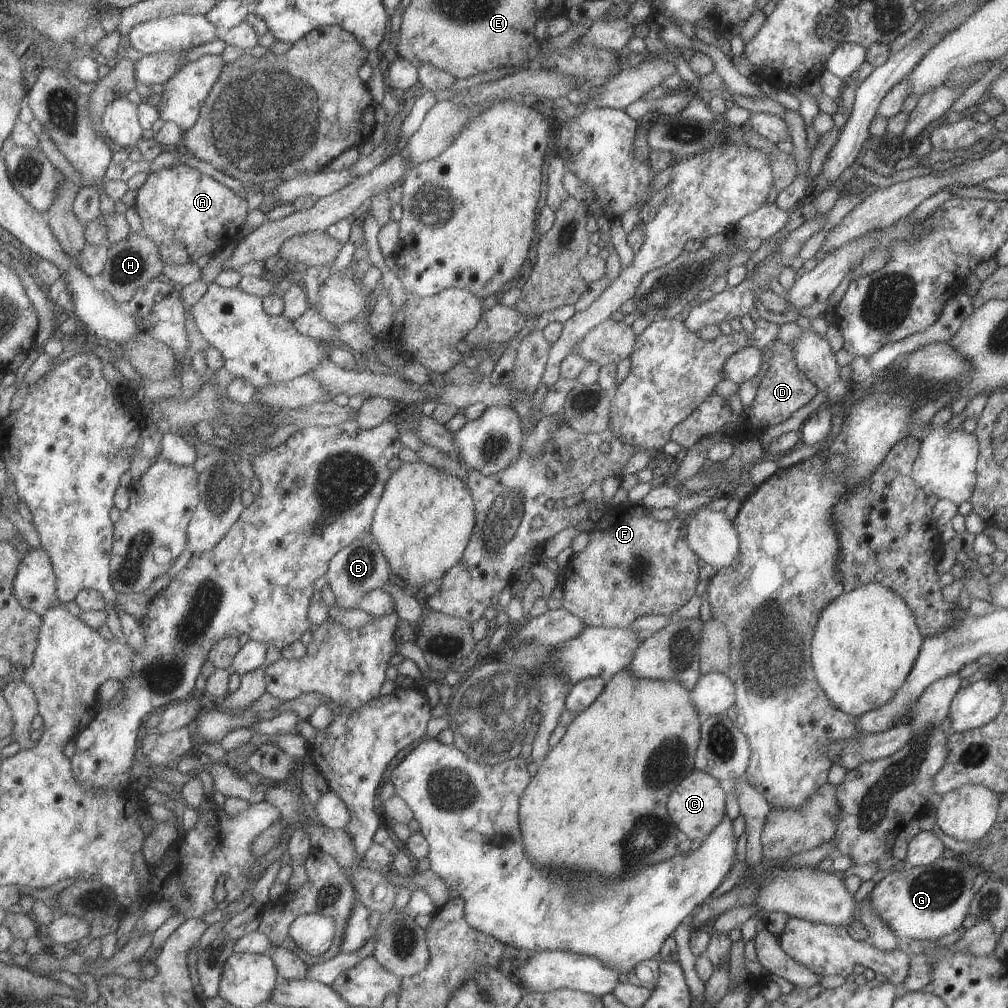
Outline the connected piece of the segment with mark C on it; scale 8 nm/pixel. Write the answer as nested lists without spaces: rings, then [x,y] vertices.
[[[694,769],[669,793],[666,809],[681,837],[688,838],[692,846],[700,842],[715,828],[725,814],[725,791],[718,780],[706,772]]]

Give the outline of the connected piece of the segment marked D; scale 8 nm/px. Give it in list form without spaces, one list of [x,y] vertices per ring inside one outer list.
[[[775,340],[769,343],[767,347],[771,351],[769,367],[765,375],[761,377],[753,401],[748,408],[744,408],[742,413],[738,414],[731,410],[727,400],[721,398],[721,396],[713,394],[706,396],[705,400],[702,400],[701,404],[698,404],[697,408],[689,413],[689,416],[670,428],[669,440],[685,450],[696,444],[702,437],[709,437],[711,434],[724,434],[731,438],[731,444],[742,438],[757,440],[769,426],[775,426],[775,424],[783,422],[797,408],[807,404],[818,390],[797,368],[792,345]]]

